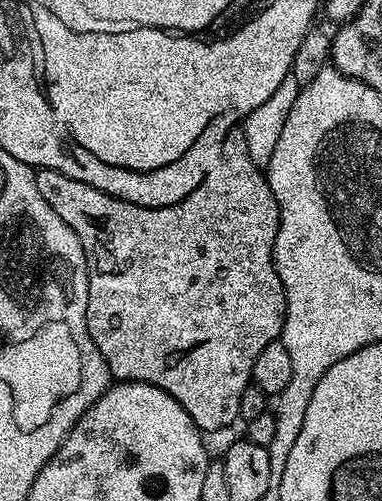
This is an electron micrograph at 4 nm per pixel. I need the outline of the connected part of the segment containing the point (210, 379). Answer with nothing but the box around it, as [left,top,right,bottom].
[35,127,286,433]

